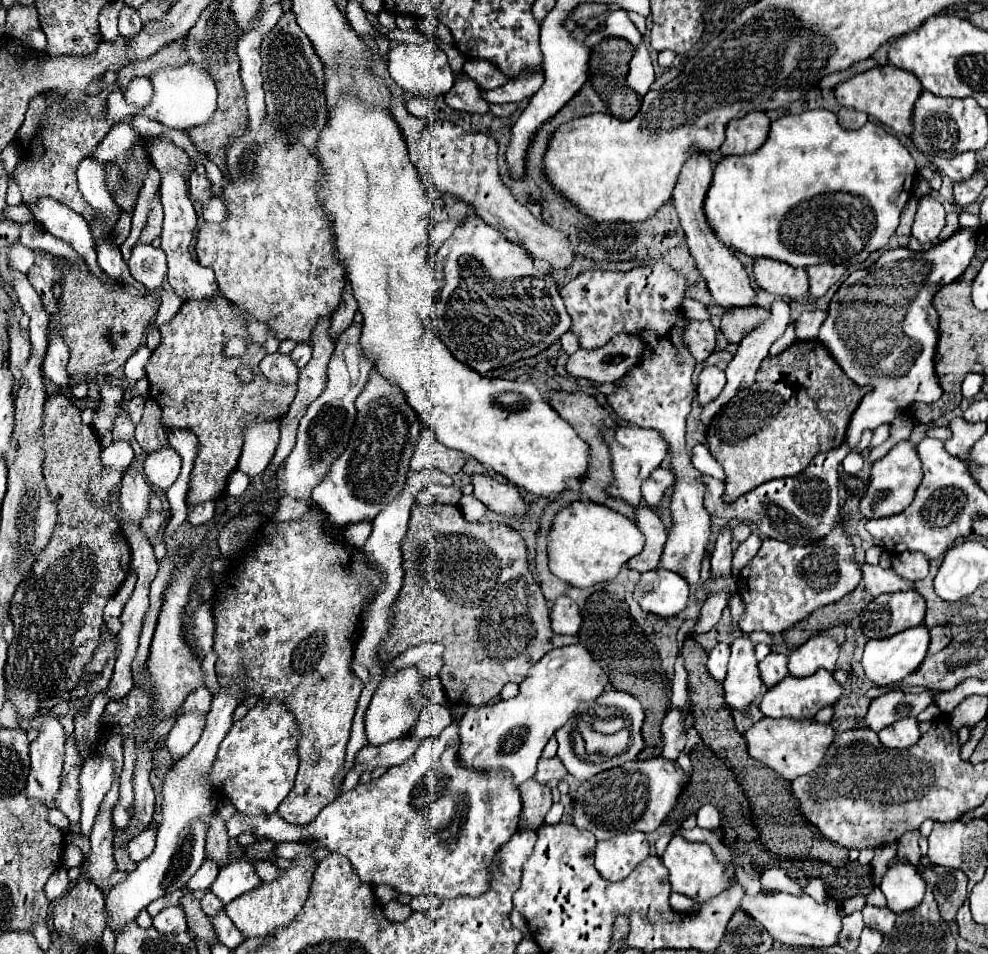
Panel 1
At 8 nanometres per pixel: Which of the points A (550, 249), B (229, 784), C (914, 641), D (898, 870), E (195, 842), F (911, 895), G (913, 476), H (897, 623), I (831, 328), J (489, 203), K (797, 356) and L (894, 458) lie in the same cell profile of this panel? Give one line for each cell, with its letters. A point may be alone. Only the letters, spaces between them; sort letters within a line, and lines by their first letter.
A J
B
C
D F
E
G L
H
I
K

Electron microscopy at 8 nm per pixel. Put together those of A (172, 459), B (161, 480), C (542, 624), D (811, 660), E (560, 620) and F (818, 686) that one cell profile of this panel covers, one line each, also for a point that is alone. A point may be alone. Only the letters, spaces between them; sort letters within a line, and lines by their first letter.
A B
C
D
E
F

